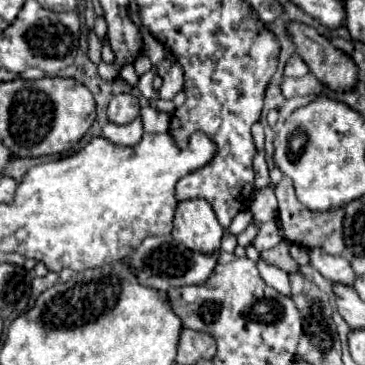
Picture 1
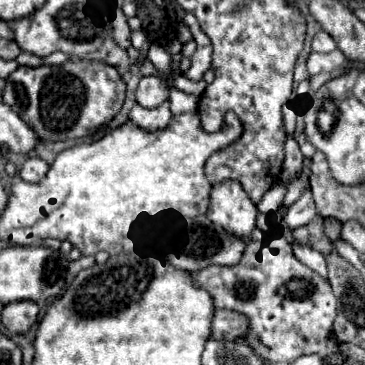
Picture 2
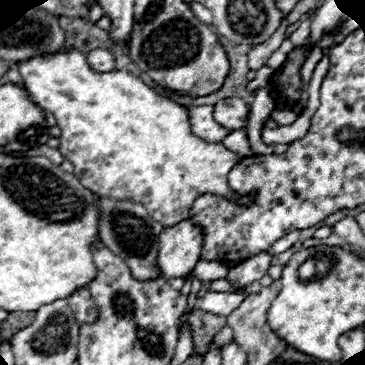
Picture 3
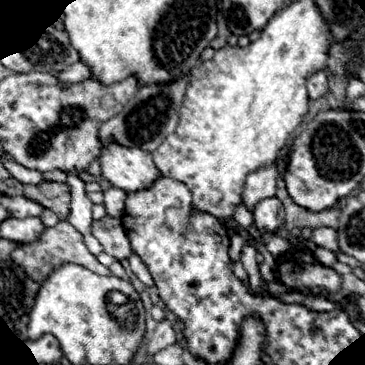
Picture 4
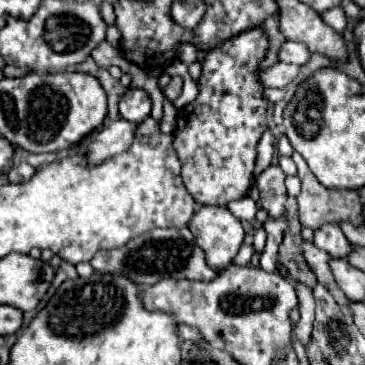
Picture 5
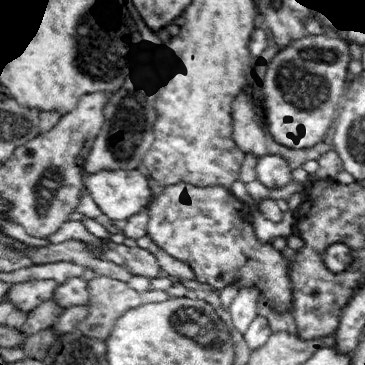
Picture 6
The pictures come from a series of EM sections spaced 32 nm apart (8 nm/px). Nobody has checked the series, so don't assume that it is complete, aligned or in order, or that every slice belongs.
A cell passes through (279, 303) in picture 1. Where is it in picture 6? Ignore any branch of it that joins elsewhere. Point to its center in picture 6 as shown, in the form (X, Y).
(42, 182)

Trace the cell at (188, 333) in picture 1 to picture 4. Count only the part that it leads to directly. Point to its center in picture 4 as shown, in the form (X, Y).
(79, 72)

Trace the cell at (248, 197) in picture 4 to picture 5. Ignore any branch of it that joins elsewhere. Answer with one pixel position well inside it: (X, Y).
(113, 142)

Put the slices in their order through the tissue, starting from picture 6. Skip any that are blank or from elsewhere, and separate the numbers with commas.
6, 5, 4, 3, 2, 1

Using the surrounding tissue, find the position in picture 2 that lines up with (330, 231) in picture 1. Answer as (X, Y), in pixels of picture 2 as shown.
(363, 207)

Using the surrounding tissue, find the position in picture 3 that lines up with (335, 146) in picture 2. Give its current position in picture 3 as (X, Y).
(293, 294)

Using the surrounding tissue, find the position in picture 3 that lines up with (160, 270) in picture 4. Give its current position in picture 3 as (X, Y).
(281, 225)

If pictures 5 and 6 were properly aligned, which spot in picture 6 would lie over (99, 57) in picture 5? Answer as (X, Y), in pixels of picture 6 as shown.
(331, 158)

